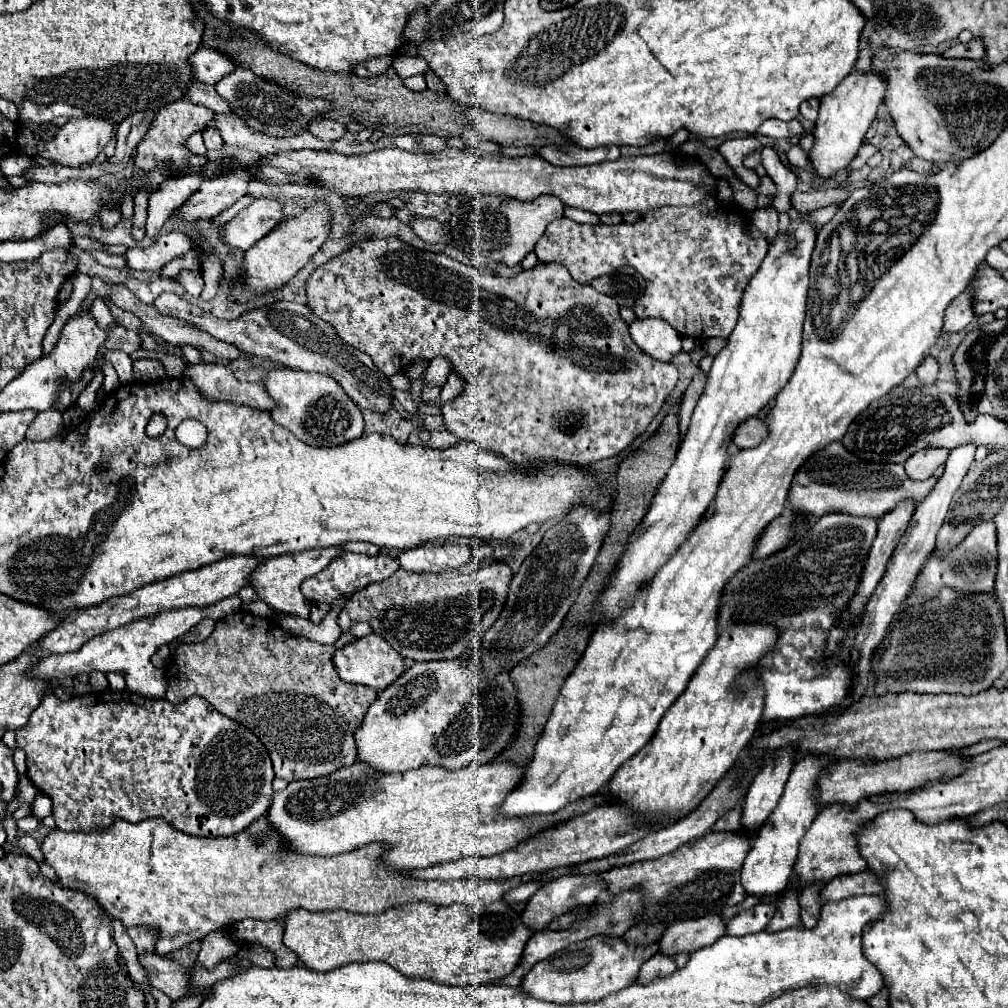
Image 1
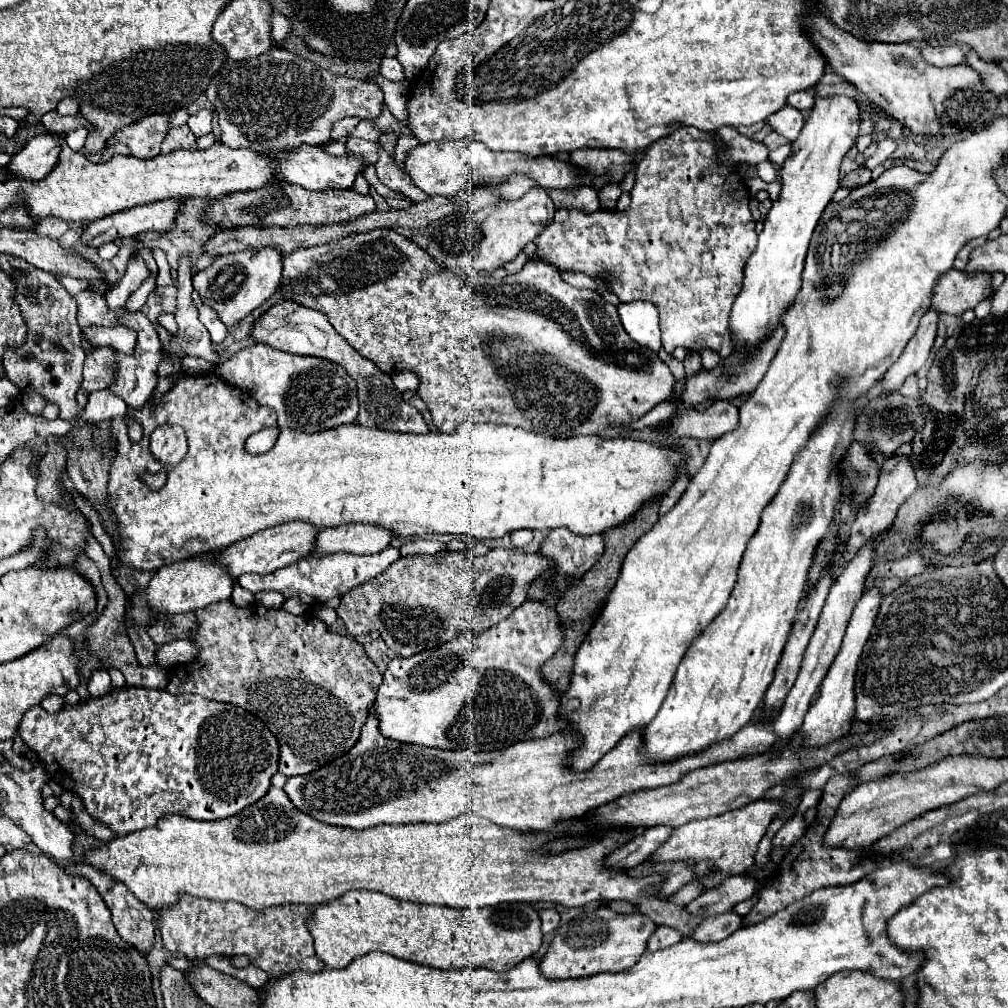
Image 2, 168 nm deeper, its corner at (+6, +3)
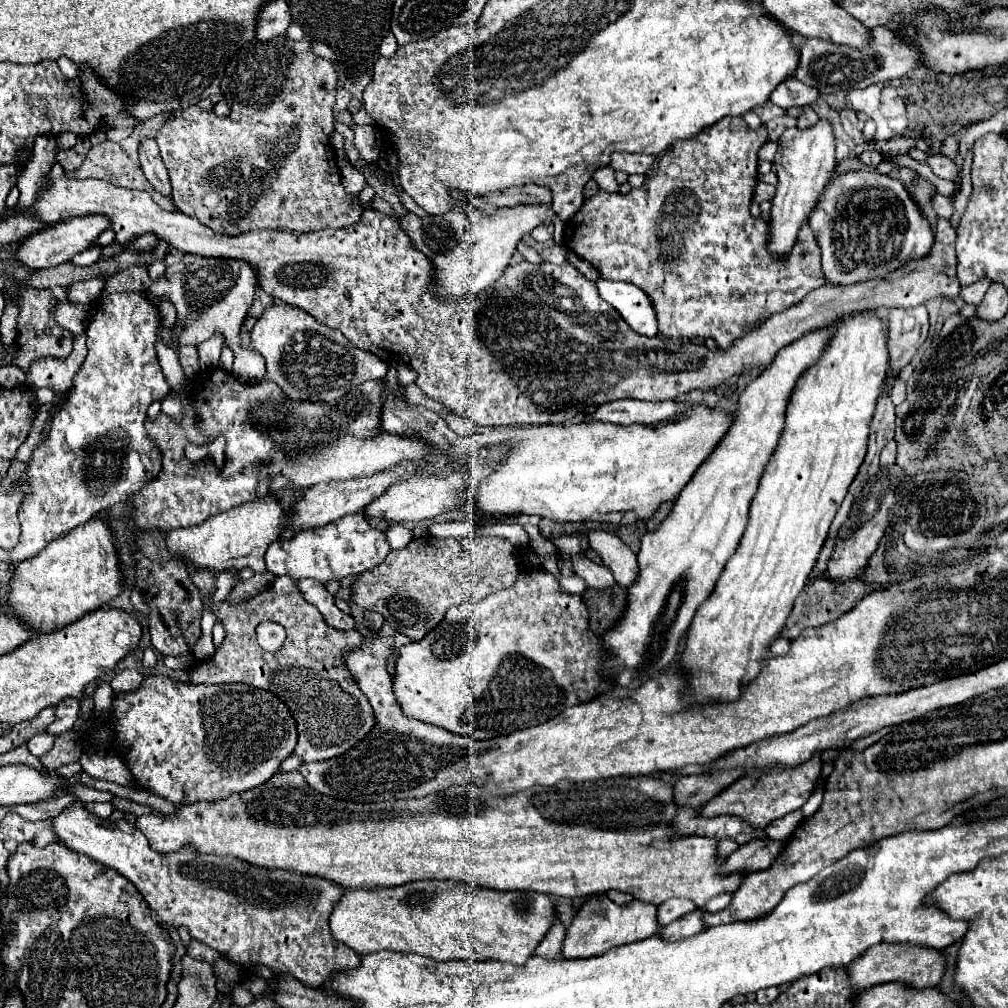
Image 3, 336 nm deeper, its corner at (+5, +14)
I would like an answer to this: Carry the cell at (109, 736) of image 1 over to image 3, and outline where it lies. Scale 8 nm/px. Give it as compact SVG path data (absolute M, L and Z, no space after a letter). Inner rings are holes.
M149 674L135 692L115 694L111 718L109 724L115 736L113 748L129 764L139 784L145 790L181 804L221 800L233 792L243 792L267 782L279 770L281 762L293 754L297 744L295 718L287 712L283 700L273 692L247 684L195 686Z

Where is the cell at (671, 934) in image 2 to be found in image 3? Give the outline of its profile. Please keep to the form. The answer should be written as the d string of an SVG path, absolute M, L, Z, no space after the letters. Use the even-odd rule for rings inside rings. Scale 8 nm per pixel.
M667 900L659 906L659 924L671 924L677 918L685 916L687 912L693 912L697 906L691 904L691 900Z

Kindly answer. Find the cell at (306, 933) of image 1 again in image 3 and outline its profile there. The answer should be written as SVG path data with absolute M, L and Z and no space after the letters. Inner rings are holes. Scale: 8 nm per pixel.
M419 880L383 890L347 890L331 914L331 934L359 954L377 950L393 950L401 954L423 954L437 962L441 960L499 960L525 964L535 952L557 916L555 900L537 892L495 892L459 884L453 880Z

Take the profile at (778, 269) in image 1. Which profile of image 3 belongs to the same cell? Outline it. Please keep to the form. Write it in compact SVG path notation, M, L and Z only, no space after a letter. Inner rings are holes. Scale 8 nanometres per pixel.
M819 120L809 130L789 128L779 138L779 148L773 160L775 174L779 178L777 194L773 198L771 208L771 242L769 248L775 254L789 254L801 224L813 212L813 206L823 192L825 184L835 176L835 142L833 128L827 120Z

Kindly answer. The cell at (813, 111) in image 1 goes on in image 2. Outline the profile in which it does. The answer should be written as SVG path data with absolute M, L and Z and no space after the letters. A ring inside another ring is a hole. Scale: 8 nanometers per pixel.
M804 91L804 93L794 93L794 95L790 95L788 105L792 105L792 107L798 109L798 111L806 111L806 109L810 109L810 107L814 105L814 95L808 93L808 91Z

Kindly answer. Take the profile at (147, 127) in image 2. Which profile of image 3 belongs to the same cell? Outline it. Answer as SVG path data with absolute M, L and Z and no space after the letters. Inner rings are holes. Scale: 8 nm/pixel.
M143 140L143 142L141 142L139 158L141 158L141 168L143 168L145 178L149 180L149 184L151 184L157 192L161 192L163 196L171 198L169 174L167 174L167 168L165 168L163 160L161 160L159 146L155 144L155 140Z

